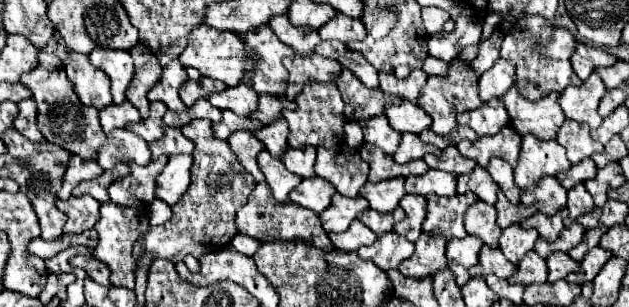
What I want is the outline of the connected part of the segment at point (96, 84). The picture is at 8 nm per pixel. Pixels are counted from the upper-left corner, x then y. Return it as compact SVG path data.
M55 32L51 44L47 44L47 48L43 50L49 50L49 52L57 52L61 56L61 62L65 66L65 72L67 72L67 78L73 82L75 86L75 92L79 96L79 100L85 104L85 106L93 106L97 110L105 110L109 104L111 104L111 92L109 92L109 80L107 80L107 74L105 72L99 72L99 68L95 68L87 56L79 56L75 52L67 52L67 48L63 46L63 40L59 40L59 34Z

